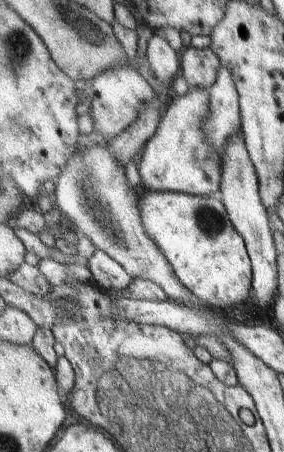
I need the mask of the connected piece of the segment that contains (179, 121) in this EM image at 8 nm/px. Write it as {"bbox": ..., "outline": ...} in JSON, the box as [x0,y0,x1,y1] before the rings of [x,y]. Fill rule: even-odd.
{"bbox":[139,88,222,196],"outline":[[[189,88],[182,96],[175,96],[155,136],[144,148],[139,163],[140,176],[147,190],[175,191],[209,196],[222,188],[222,156],[210,141],[206,121],[210,117],[210,89]]]}

